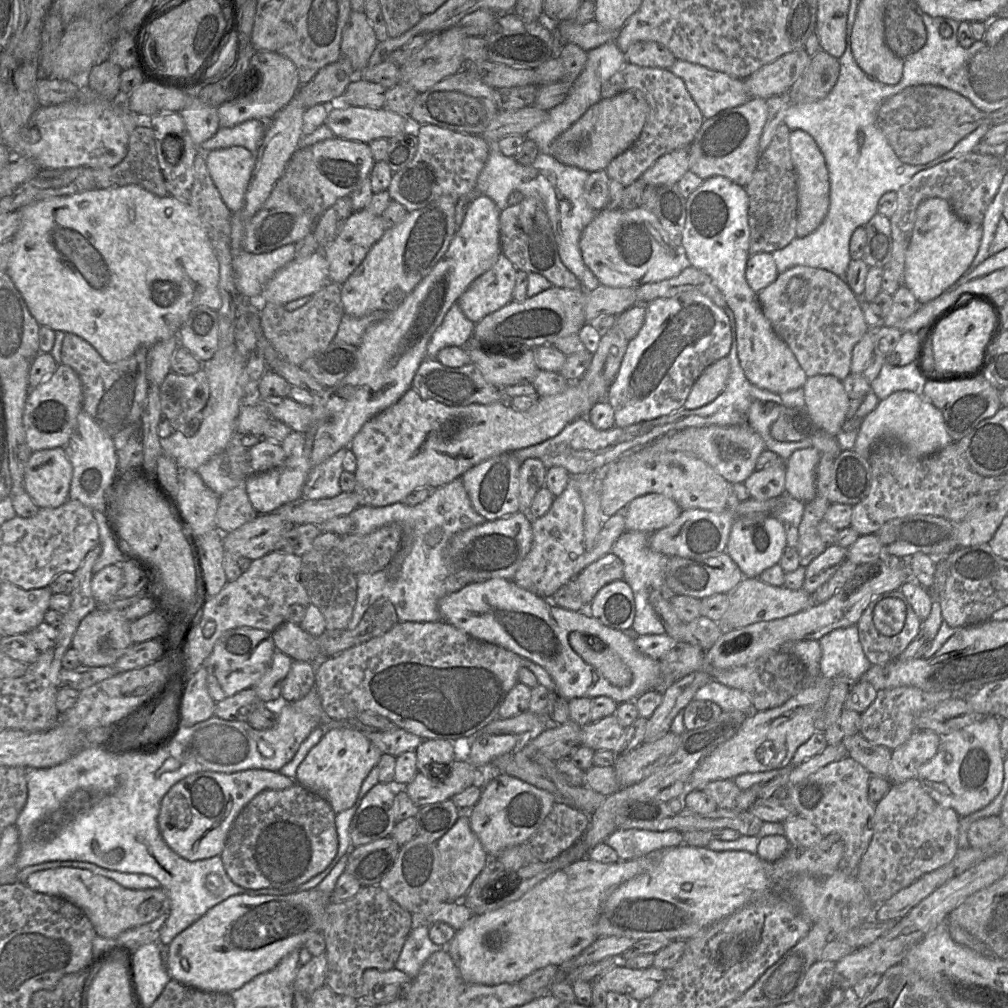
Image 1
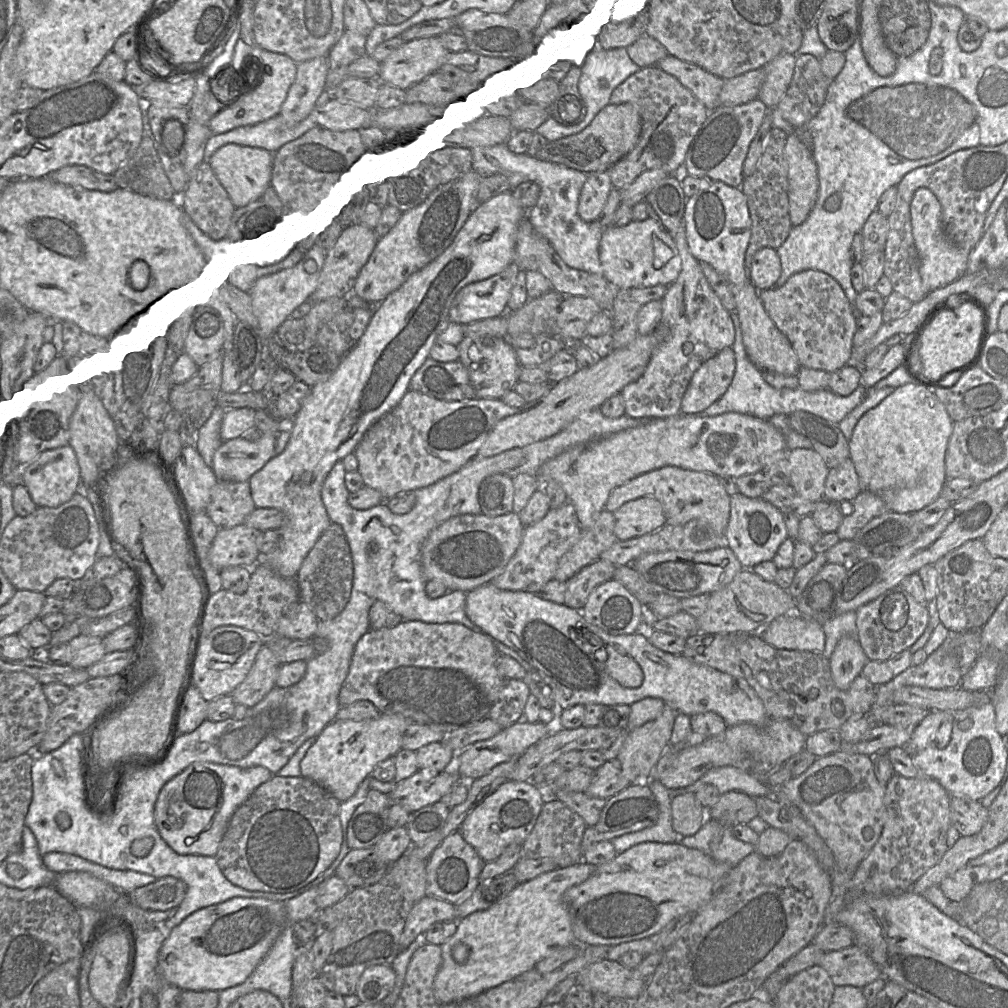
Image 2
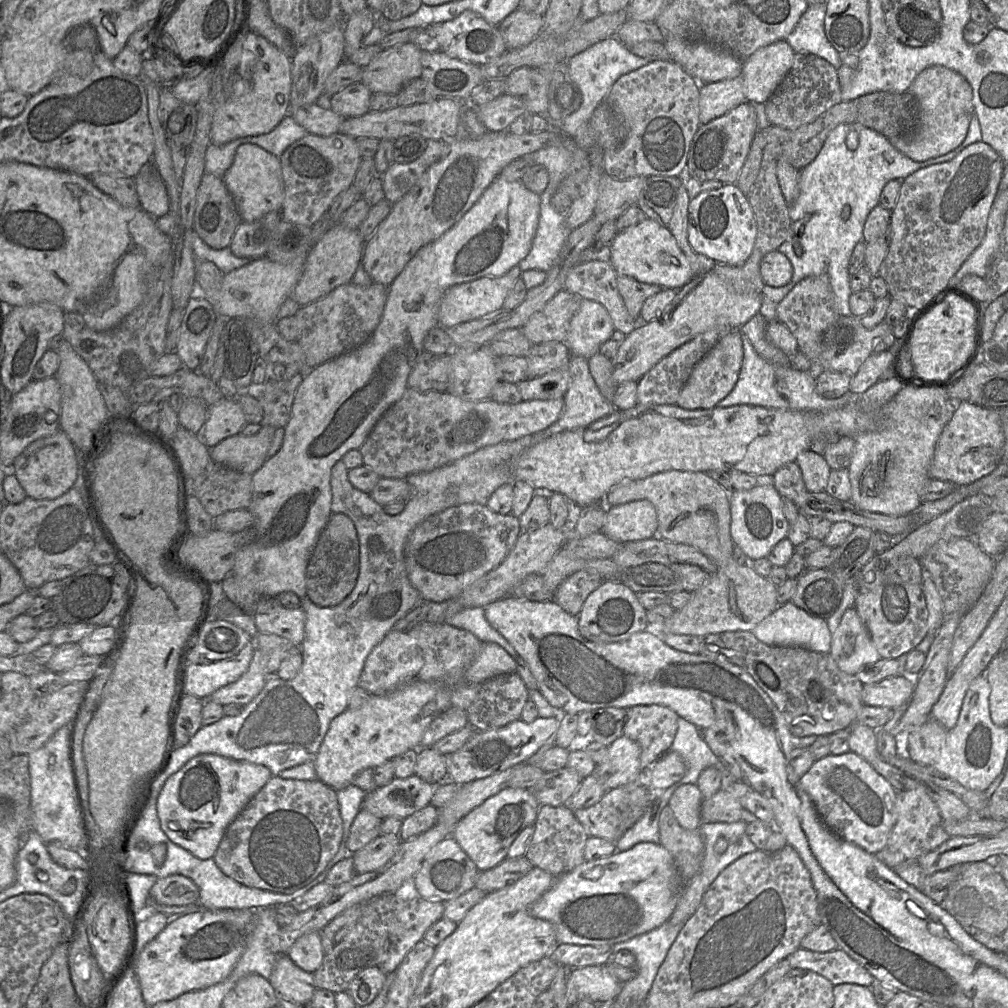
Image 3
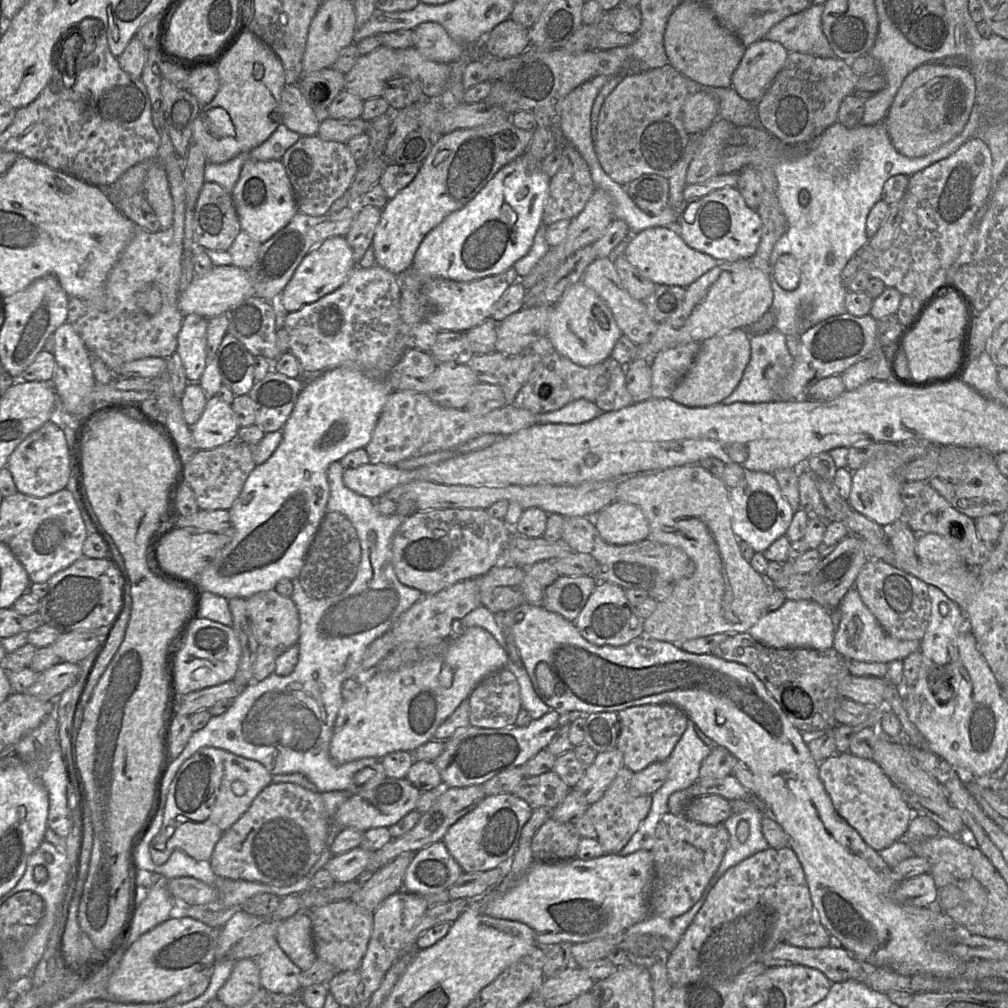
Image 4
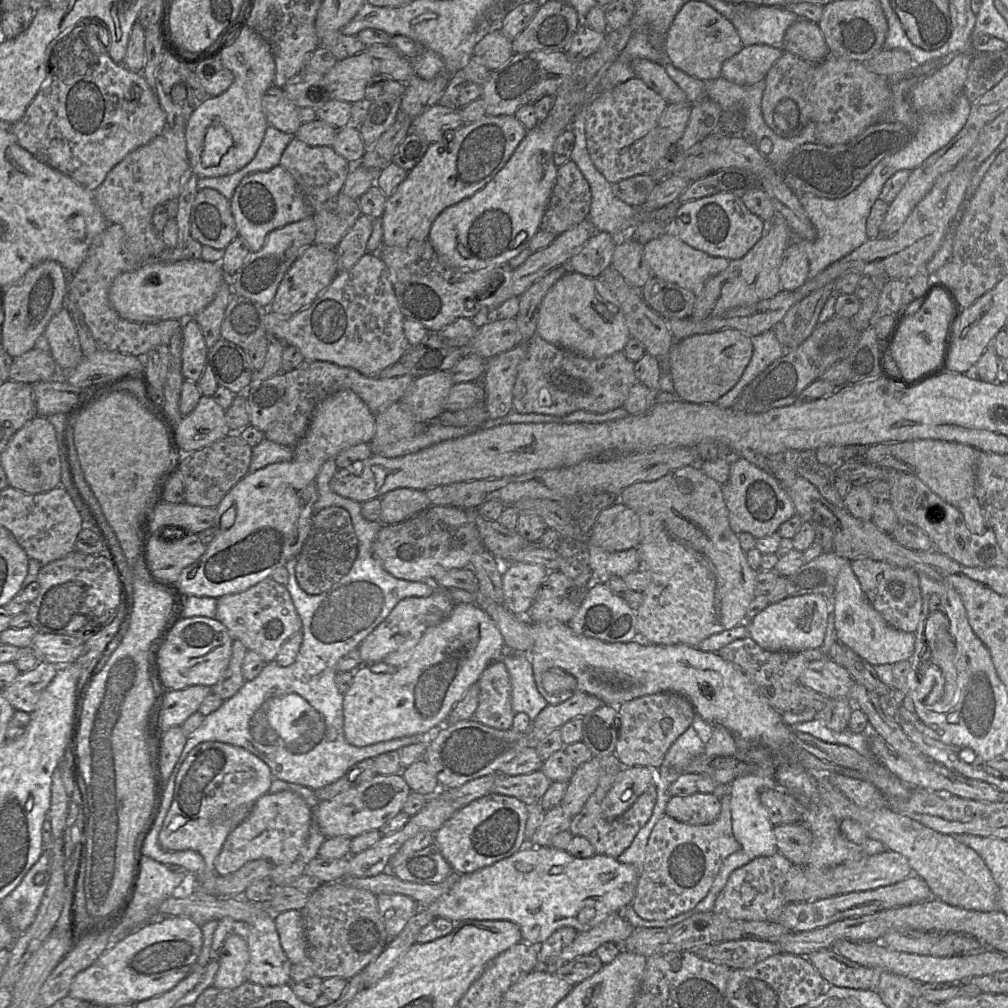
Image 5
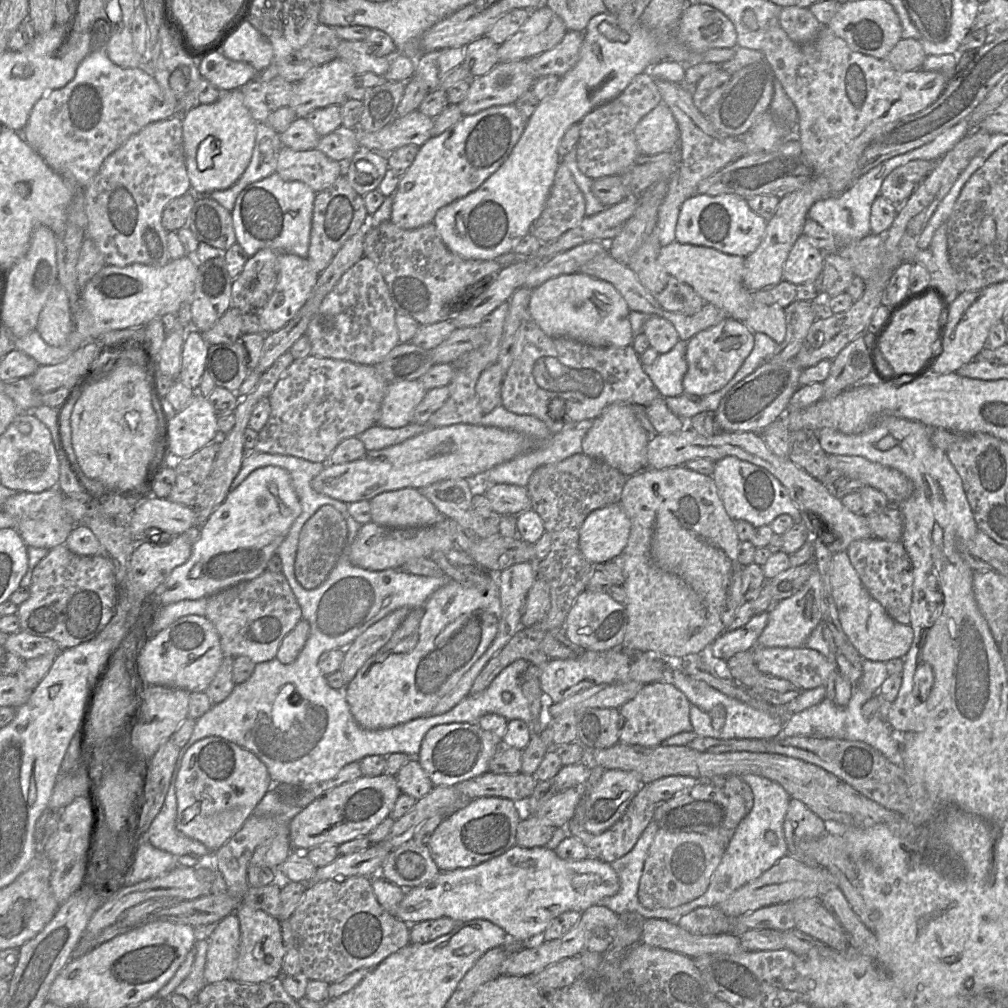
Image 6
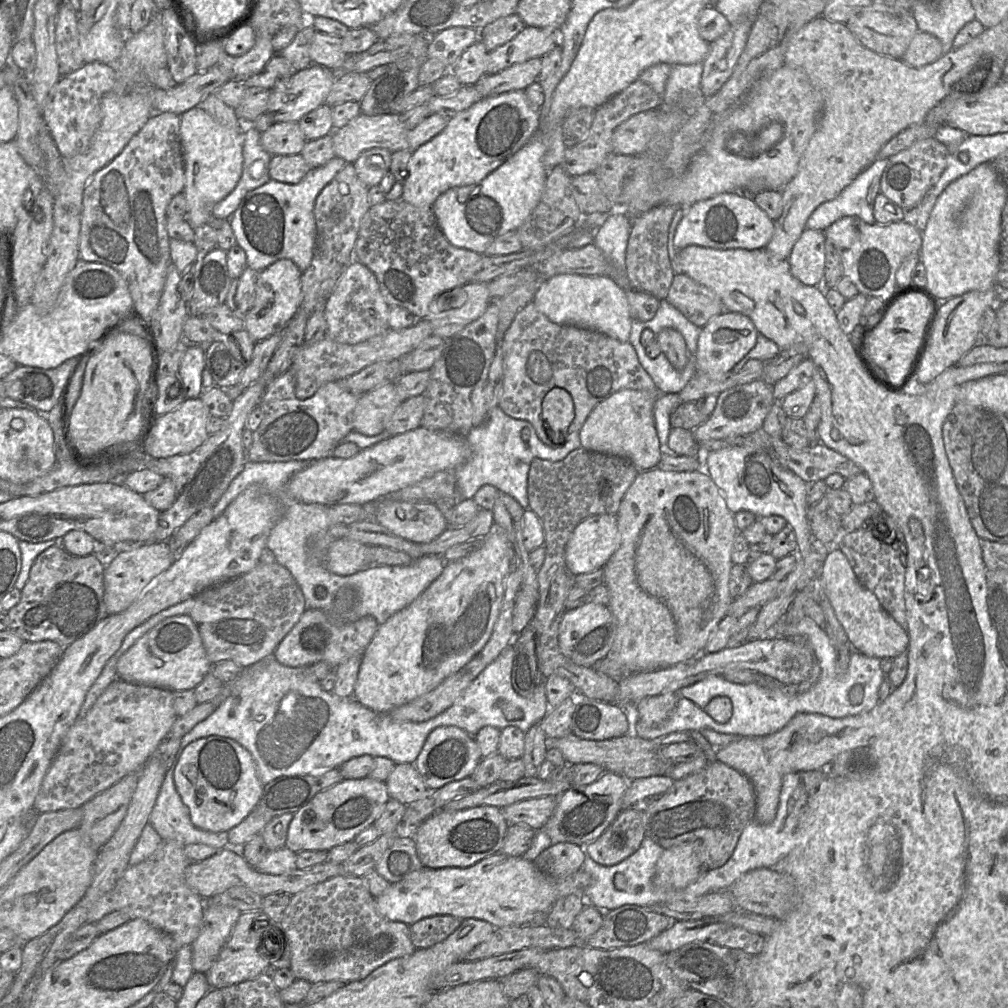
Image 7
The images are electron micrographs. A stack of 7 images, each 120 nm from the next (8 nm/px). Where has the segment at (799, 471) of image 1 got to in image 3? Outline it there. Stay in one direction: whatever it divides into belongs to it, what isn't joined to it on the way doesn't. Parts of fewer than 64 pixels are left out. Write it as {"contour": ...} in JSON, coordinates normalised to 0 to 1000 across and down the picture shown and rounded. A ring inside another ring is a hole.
{"contour":[[[800,446],[792,450],[789,458],[795,466],[803,489],[812,489],[819,485],[824,465],[816,452]]]}

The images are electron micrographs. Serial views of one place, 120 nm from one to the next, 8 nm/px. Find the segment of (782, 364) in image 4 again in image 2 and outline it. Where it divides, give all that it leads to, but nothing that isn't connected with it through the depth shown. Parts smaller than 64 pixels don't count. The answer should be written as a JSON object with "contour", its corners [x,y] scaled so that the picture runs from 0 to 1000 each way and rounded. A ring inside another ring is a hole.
{"contour":[[[730,308],[724,309],[724,314],[728,321],[729,326],[729,337],[726,342],[726,346],[729,351],[729,370],[726,376],[725,381],[723,382],[721,388],[706,402],[704,402],[700,407],[698,407],[696,410],[691,410],[696,413],[711,413],[722,409],[730,409],[734,411],[741,411],[745,412],[757,417],[762,417],[769,411],[778,411],[783,412],[784,410],[787,410],[789,408],[799,408],[803,409],[805,411],[808,411],[810,413],[813,413],[826,421],[832,421],[848,404],[850,404],[855,397],[857,396],[861,386],[859,386],[857,383],[852,382],[849,387],[844,390],[842,393],[832,393],[822,386],[815,386],[812,388],[807,389],[801,389],[796,387],[795,385],[790,386],[784,386],[784,385],[775,385],[770,386],[763,382],[757,375],[756,369],[753,368],[743,357],[736,337],[736,329],[734,324],[734,318],[730,312]]]}

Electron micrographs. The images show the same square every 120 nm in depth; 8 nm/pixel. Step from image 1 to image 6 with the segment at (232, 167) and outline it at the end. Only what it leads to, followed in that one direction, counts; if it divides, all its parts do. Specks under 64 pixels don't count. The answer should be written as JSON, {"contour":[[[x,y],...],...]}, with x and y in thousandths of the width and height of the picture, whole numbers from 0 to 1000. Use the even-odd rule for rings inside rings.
{"contour":[[[275,171],[246,184],[229,210],[234,239],[247,255],[262,246],[306,255],[313,193],[303,182],[284,180]]]}

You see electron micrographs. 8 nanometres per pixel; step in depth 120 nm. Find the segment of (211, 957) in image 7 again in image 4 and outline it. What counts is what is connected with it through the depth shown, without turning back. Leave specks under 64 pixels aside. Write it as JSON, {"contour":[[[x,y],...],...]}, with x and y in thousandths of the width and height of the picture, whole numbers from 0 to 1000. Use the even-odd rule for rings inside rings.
{"contour":[[[242,950],[233,954],[215,990],[224,998],[238,999],[245,996],[259,981],[258,962],[254,952]]]}

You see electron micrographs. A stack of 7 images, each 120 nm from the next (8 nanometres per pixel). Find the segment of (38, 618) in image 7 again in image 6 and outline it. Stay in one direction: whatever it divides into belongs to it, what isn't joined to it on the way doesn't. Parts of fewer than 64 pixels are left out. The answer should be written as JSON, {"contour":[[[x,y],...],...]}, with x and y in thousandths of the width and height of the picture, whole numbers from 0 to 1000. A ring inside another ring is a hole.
{"contour":[[[64,540],[50,545],[35,562],[29,583],[30,592],[18,601],[15,608],[19,614],[20,626],[50,633],[61,645],[74,642],[94,633],[112,612],[117,595],[116,576],[110,557],[97,550],[75,551]]]}

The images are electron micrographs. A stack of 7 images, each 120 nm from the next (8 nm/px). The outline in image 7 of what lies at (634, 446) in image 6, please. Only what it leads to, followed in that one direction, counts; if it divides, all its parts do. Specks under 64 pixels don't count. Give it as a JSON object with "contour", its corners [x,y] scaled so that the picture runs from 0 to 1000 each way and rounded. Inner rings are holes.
{"contour":[[[619,386],[594,400],[584,411],[575,427],[576,443],[583,447],[600,449],[624,456],[634,467],[652,463],[655,438],[648,414],[653,390]]]}

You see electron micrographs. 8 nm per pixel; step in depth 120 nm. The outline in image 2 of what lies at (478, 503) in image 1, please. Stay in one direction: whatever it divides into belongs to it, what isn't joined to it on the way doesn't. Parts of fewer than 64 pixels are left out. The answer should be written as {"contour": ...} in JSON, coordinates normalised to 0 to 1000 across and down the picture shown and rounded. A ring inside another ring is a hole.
{"contour":[[[489,470],[478,477],[474,487],[474,496],[480,511],[490,513],[509,507],[508,475],[500,470]]]}

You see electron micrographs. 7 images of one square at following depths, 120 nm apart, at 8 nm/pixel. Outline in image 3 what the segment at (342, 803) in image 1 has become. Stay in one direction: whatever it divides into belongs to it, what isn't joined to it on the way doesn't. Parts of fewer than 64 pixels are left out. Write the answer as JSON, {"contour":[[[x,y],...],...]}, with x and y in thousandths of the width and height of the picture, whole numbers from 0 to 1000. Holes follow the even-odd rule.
{"contour":[[[411,675],[384,688],[368,689],[357,702],[343,703],[328,715],[311,755],[314,772],[333,785],[339,784],[349,778],[356,766],[370,763],[406,743],[416,743],[427,717],[448,701],[447,687],[448,682],[439,677]]]}

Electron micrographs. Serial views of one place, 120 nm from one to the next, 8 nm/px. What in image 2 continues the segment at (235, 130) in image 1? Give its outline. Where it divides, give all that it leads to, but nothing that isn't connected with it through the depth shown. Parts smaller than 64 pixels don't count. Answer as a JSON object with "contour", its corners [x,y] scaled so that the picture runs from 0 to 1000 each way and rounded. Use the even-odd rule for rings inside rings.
{"contour":[[[276,113],[250,127],[235,129],[222,134],[211,134],[203,148],[203,161],[208,163],[212,153],[226,143],[260,147],[275,151],[282,143],[295,139],[311,125],[308,114],[292,126],[285,126]]]}

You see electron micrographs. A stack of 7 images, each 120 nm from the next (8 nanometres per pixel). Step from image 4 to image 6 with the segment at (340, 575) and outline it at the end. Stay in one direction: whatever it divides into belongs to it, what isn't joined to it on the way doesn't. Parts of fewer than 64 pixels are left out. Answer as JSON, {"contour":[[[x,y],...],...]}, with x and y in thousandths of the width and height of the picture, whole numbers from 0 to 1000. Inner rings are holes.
{"contour":[[[328,501],[318,502],[313,510],[301,521],[293,556],[293,570],[296,577],[303,584],[313,584],[316,582],[326,571],[328,565],[332,563],[335,555],[343,549],[345,551],[345,525],[344,519],[338,509]]]}

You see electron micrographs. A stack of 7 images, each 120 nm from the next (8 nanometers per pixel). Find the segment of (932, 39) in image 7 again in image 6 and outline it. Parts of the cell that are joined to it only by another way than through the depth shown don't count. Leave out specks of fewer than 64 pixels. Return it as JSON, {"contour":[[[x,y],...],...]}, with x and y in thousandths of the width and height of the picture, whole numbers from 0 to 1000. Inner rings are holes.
{"contour":[[[894,39],[878,57],[878,61],[892,70],[913,68],[920,55],[913,40]]]}

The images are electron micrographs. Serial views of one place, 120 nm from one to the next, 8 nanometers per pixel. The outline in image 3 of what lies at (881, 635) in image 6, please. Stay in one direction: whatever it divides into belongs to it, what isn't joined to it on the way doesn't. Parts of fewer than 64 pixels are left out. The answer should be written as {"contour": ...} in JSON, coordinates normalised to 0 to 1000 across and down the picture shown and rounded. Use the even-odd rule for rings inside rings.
{"contour":[[[848,602],[838,606],[825,629],[822,649],[832,664],[843,670],[874,654]]]}

